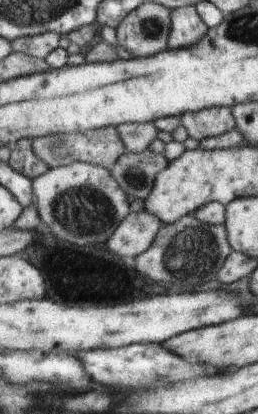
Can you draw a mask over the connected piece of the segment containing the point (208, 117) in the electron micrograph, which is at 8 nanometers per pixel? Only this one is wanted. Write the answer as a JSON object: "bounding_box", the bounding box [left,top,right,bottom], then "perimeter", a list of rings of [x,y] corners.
{"bounding_box":[178,107,236,141],"perimeter":[[[209,107],[209,109],[203,109],[199,113],[185,113],[183,115],[183,123],[178,124],[185,127],[189,137],[198,141],[207,140],[214,136],[222,136],[236,129],[235,115],[231,115],[231,109],[229,107]]]}

